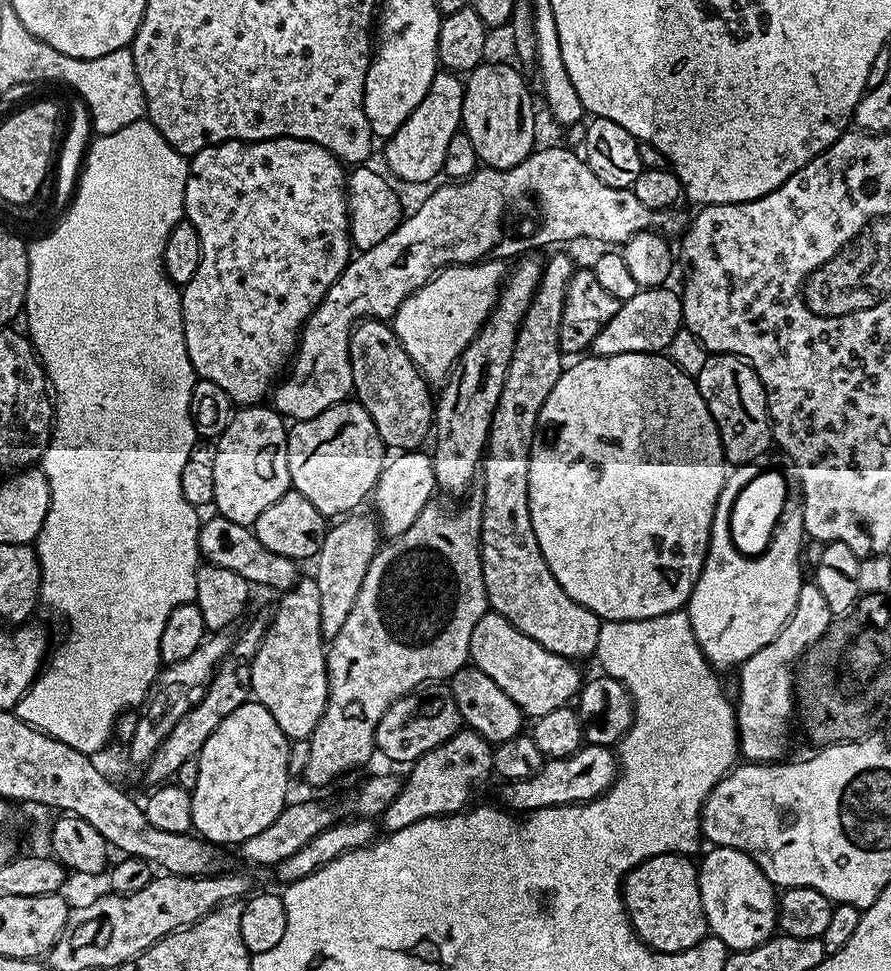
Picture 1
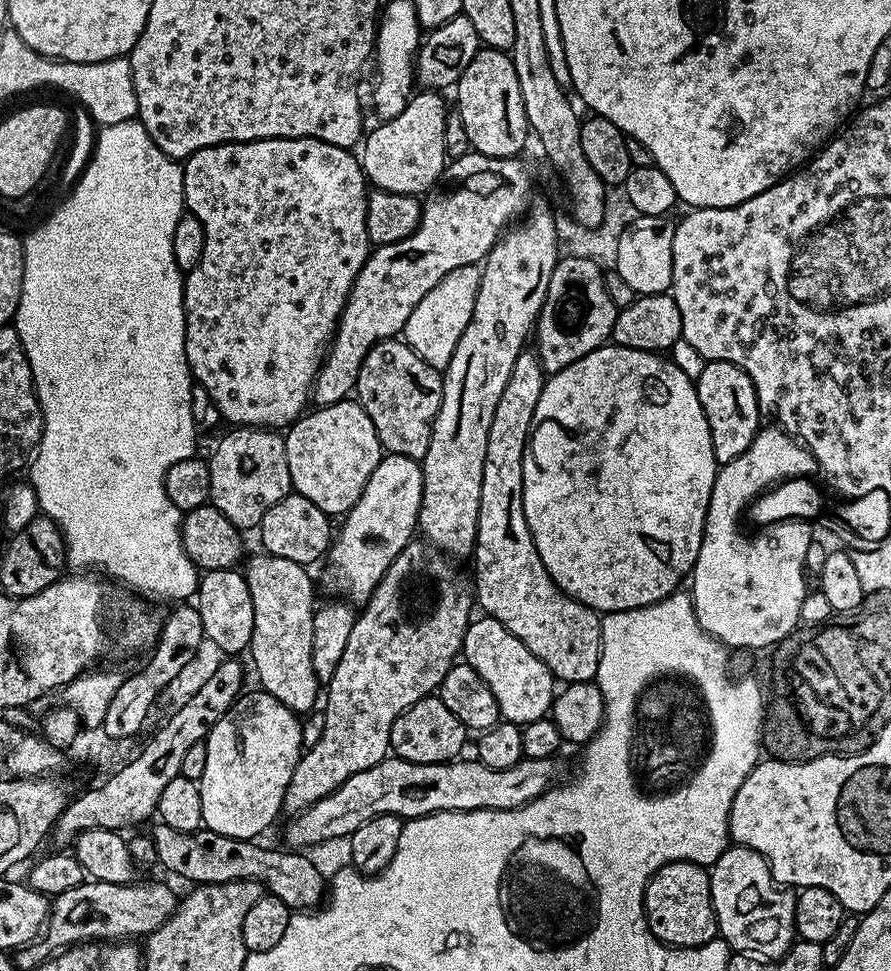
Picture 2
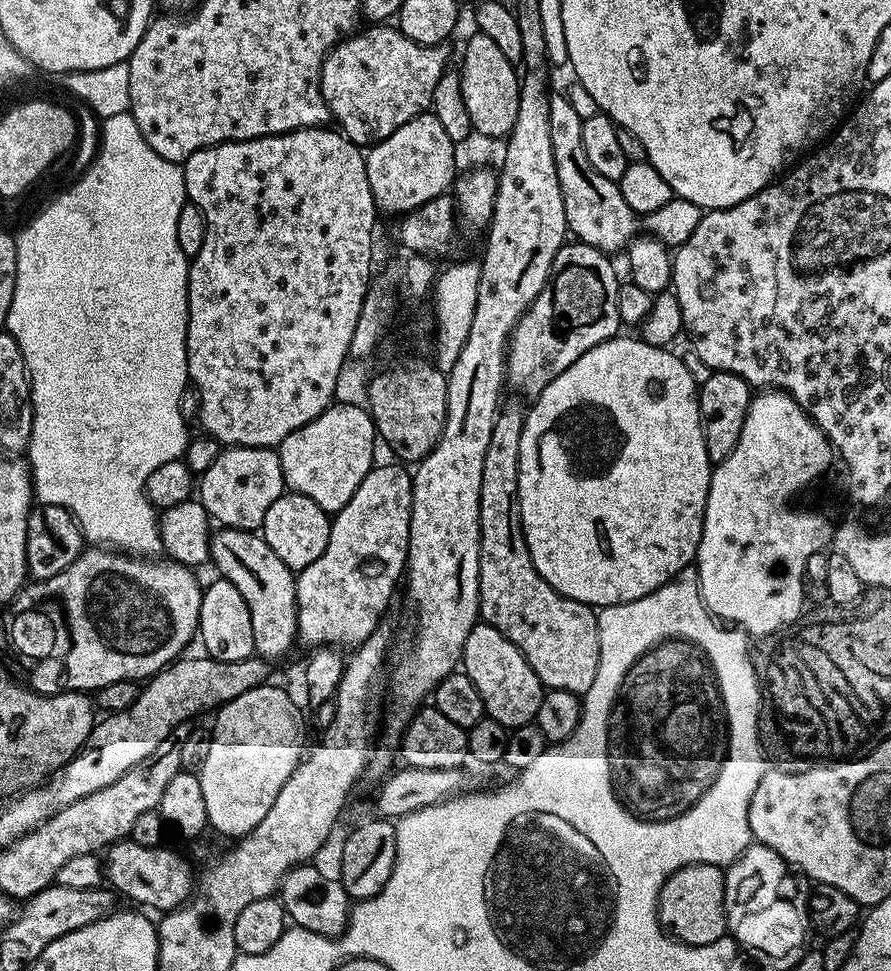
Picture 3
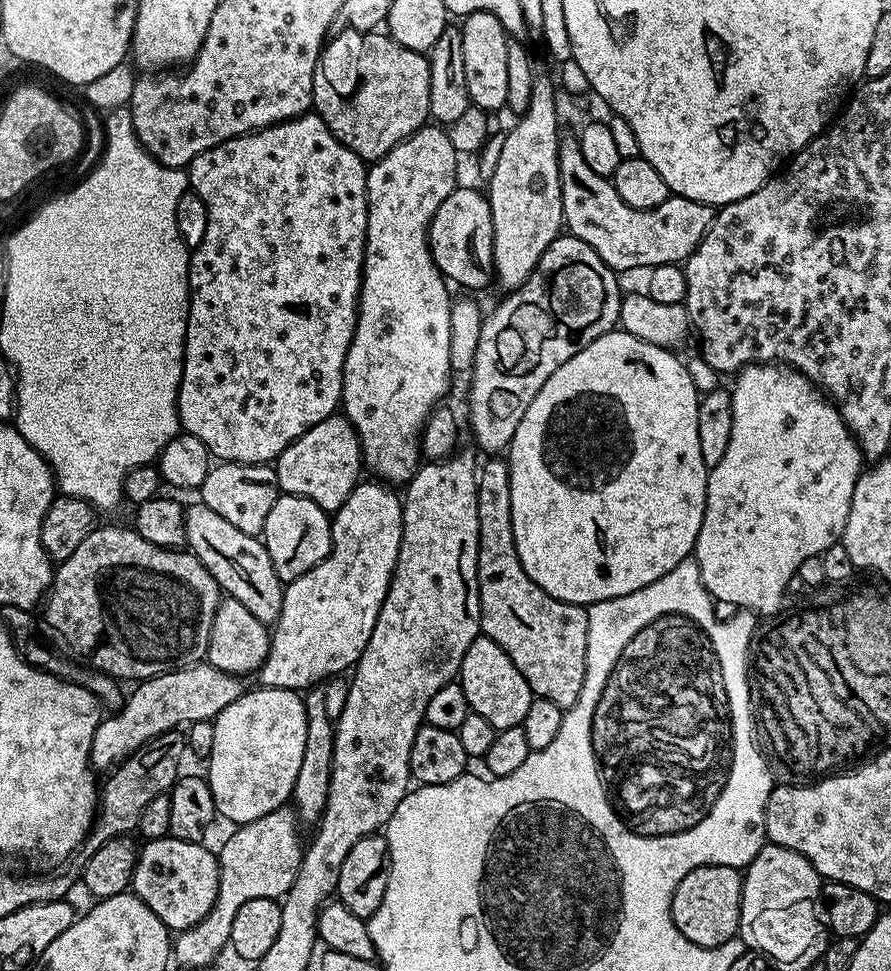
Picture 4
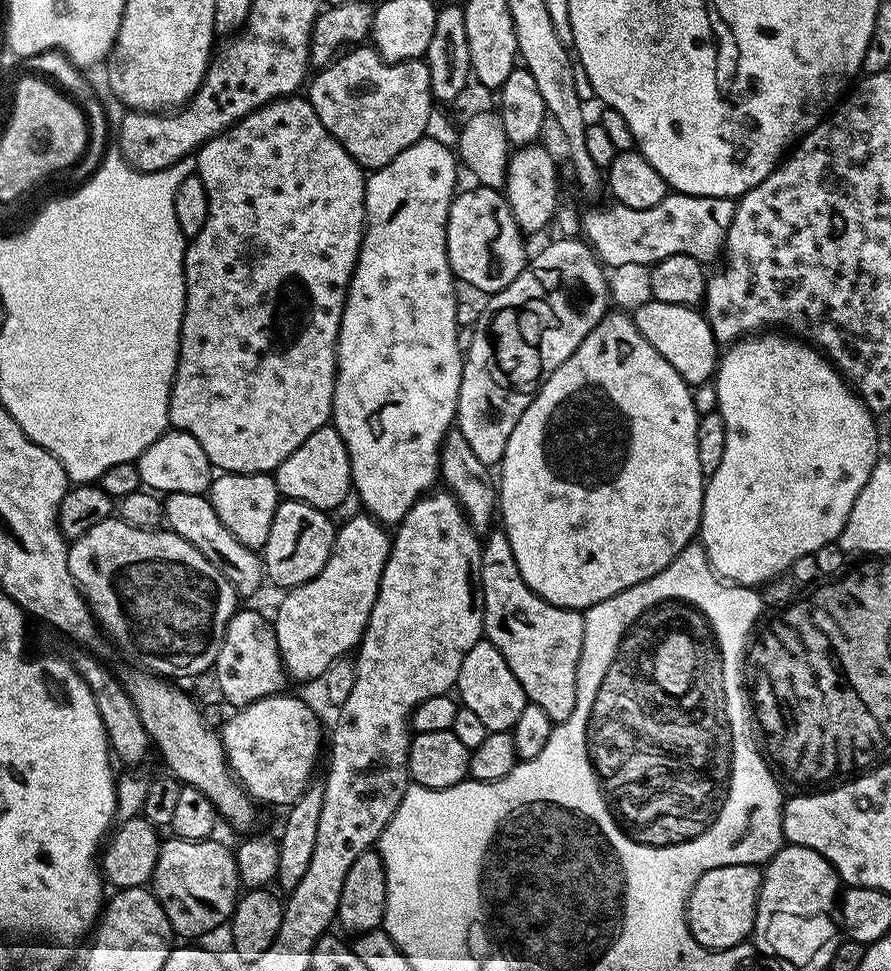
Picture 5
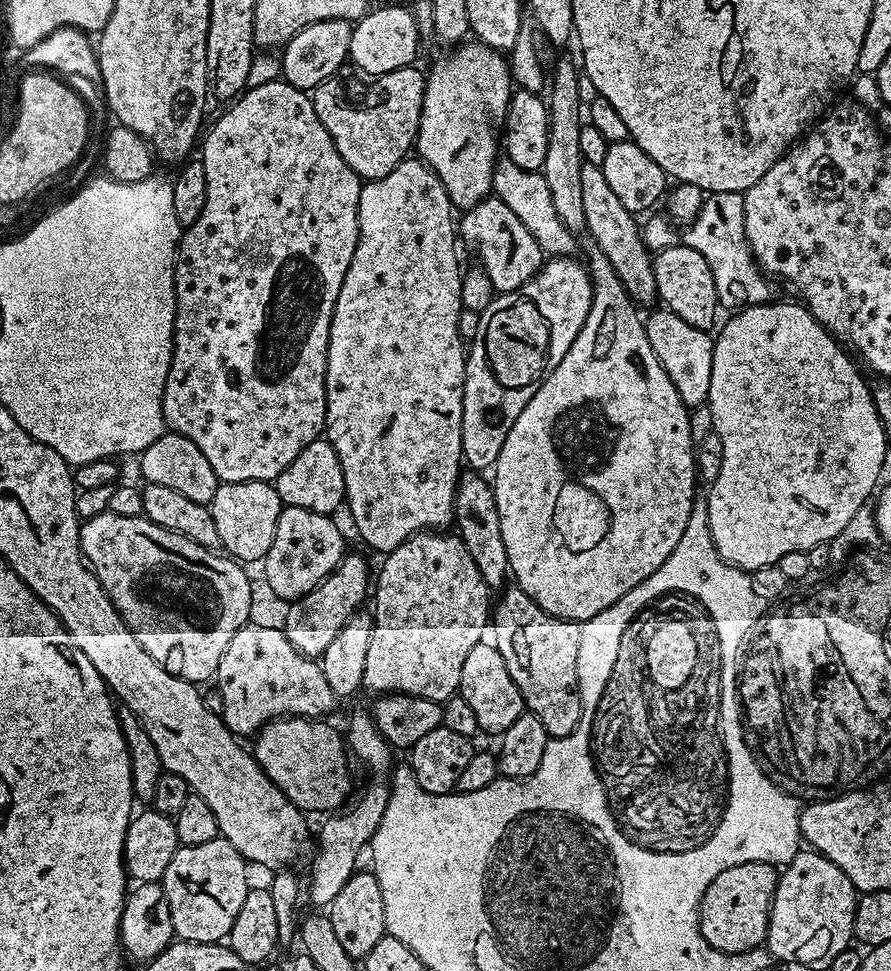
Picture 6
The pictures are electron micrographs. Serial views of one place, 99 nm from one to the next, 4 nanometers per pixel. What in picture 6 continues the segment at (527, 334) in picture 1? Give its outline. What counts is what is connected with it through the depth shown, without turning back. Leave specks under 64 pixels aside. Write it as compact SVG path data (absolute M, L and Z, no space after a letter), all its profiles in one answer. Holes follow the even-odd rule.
M508 586L499 593L500 601L495 601L490 612L490 632L494 637L496 649L502 654L502 662L506 662L506 670L510 670L510 678L514 678L514 686L524 699L524 707L534 713L538 722L546 726L549 737L569 736L578 726L582 714L580 701L580 683L578 682L578 642L582 639L580 624L575 620L563 620L557 616L546 614L542 606L535 604L520 588Z

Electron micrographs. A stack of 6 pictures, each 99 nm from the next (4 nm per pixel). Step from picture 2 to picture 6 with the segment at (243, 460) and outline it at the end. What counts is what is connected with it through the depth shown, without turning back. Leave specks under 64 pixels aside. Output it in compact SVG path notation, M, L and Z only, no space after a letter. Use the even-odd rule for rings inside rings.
M259 480L221 484L216 489L210 507L214 527L218 530L220 548L237 562L263 561L264 555L270 550L270 542L274 542L274 530L278 530L282 507L275 483Z

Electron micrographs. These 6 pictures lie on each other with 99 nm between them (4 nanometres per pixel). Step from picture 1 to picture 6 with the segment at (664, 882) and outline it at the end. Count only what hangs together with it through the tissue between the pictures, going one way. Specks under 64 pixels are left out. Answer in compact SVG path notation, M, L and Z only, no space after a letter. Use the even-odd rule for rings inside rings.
M742 862L742 866L730 866L730 870L722 870L722 874L718 874L718 878L714 878L714 882L710 882L700 903L702 938L706 938L706 942L710 942L710 946L730 954L749 952L761 947L768 938L768 915L777 879L777 865L766 862Z

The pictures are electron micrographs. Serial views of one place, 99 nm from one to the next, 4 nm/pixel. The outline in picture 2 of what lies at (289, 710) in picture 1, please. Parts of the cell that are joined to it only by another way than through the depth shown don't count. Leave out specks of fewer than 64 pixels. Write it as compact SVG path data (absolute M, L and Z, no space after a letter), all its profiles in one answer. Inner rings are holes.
M249 555L242 568L254 602L254 634L250 645L252 664L263 691L278 698L278 702L292 712L307 714L318 704L318 681L314 662L310 662L310 642L314 642L314 603L309 569L298 562L290 562L290 558L259 555Z

